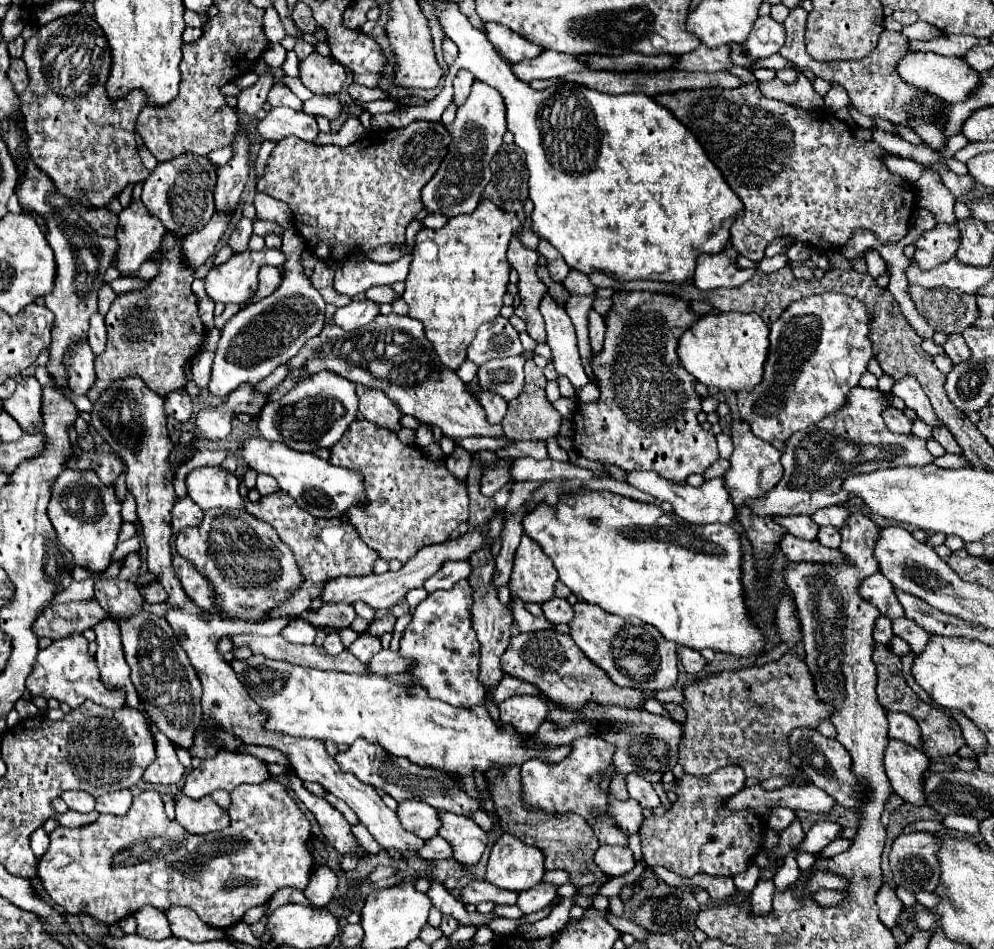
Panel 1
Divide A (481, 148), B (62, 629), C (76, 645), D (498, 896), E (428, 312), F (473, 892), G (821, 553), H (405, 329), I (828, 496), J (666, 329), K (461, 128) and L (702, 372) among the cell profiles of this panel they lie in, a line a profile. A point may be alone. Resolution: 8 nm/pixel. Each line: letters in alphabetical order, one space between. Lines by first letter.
A K
B
C
D F
E
G
H
I
J
L

